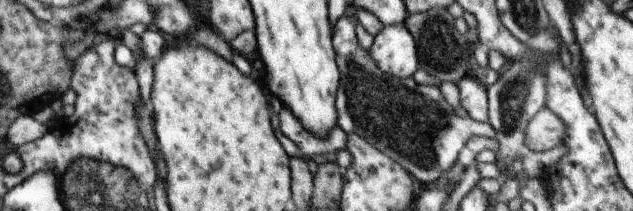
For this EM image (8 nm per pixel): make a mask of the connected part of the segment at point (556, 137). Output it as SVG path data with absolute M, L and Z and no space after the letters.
M547 106L528 124L524 143L526 150L541 152L564 144L567 136L565 123Z

